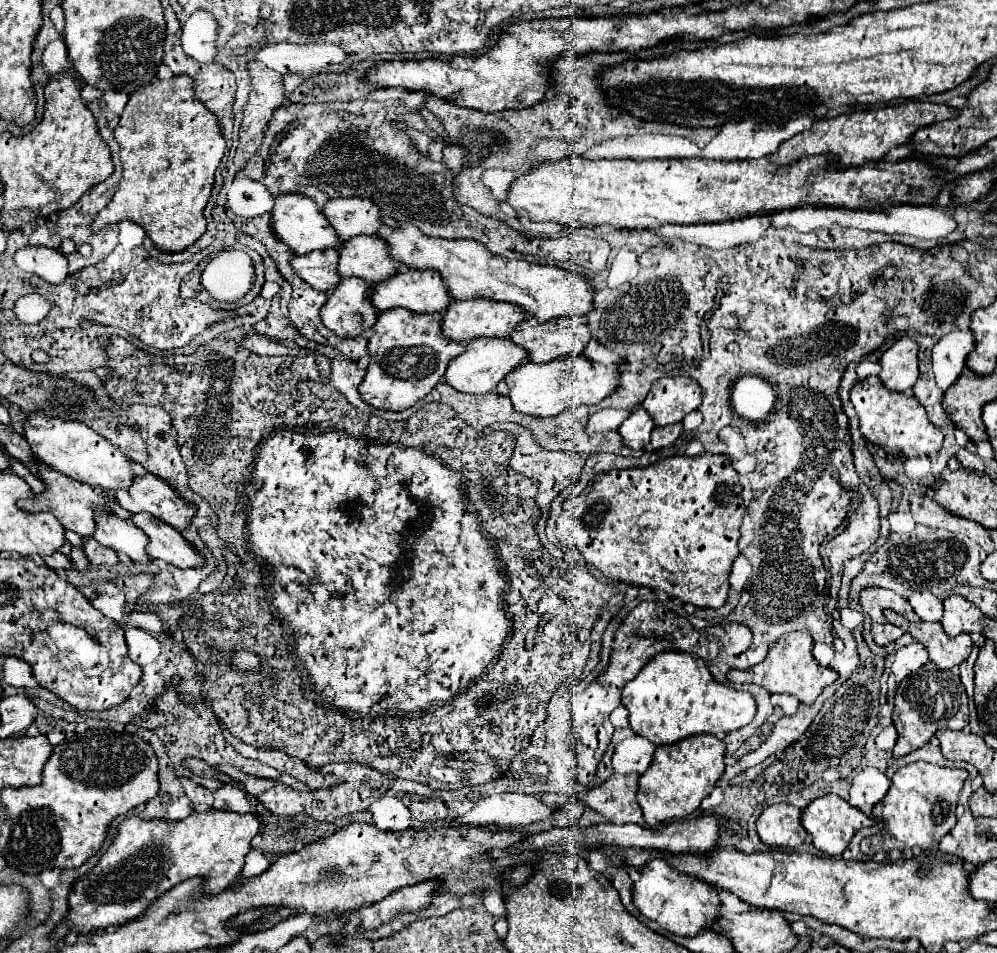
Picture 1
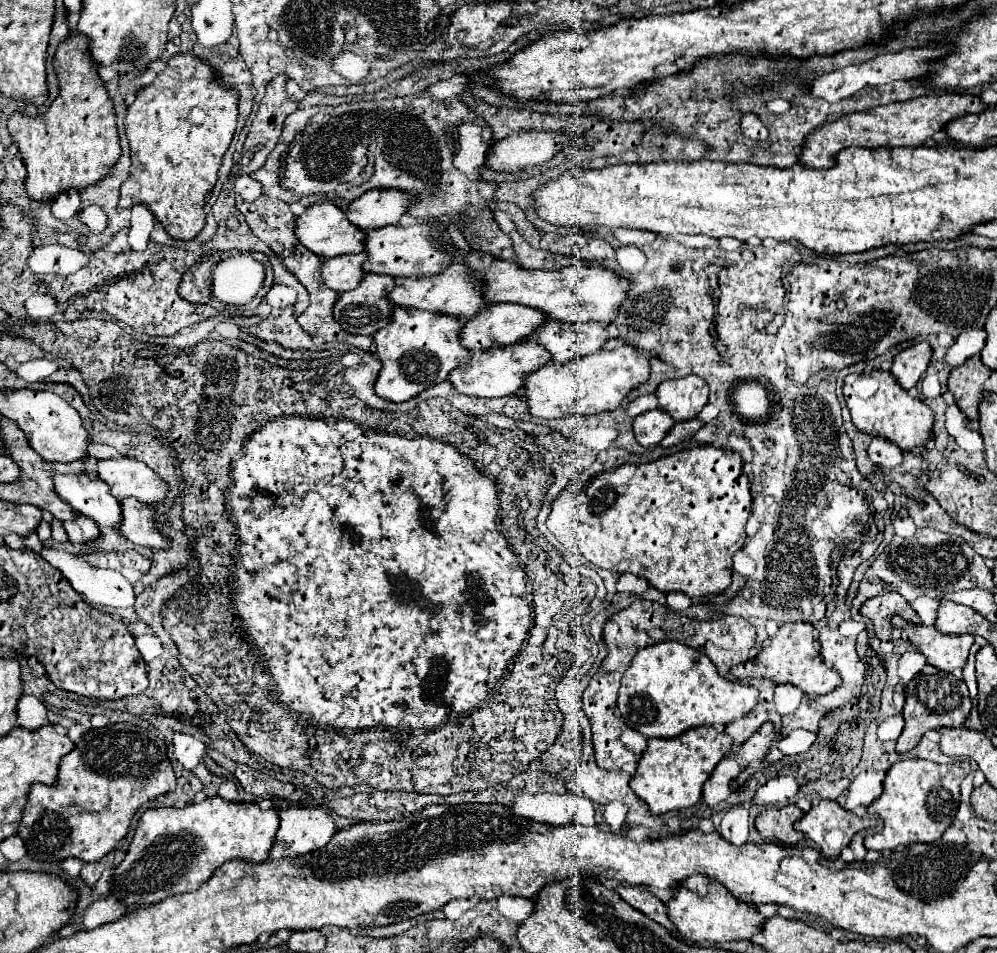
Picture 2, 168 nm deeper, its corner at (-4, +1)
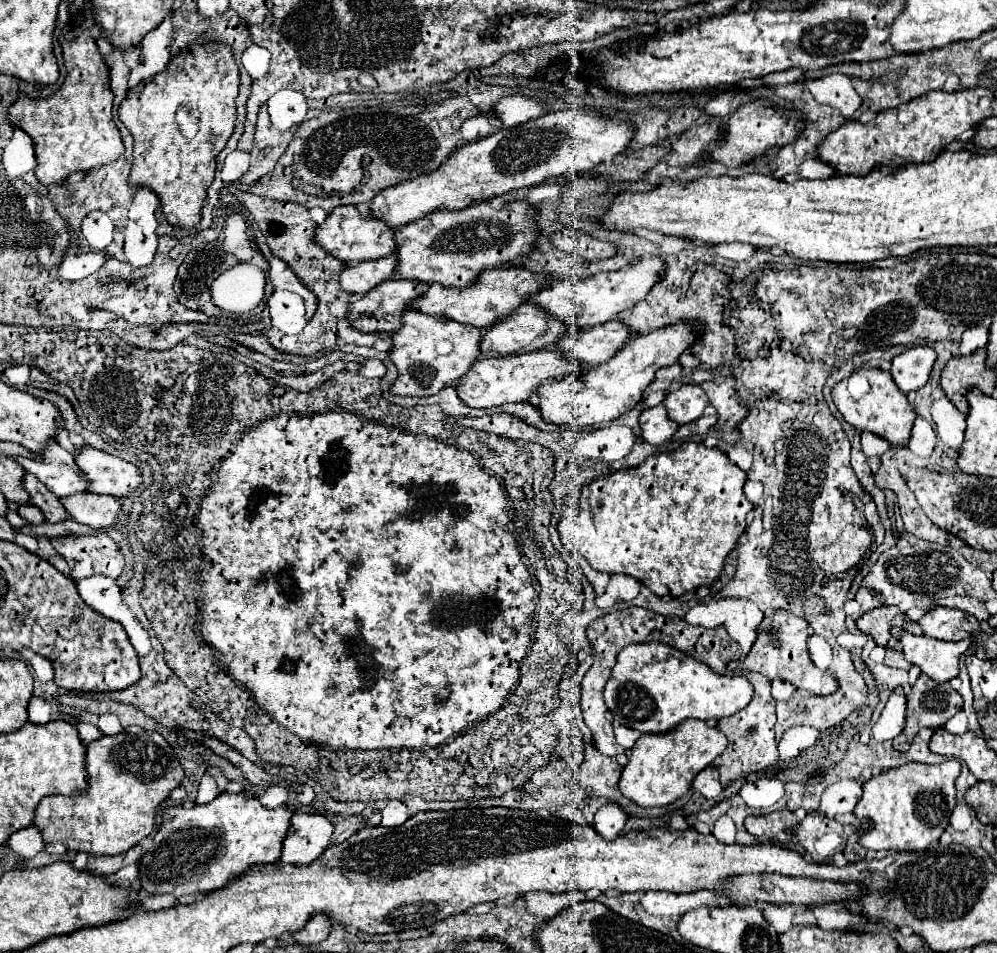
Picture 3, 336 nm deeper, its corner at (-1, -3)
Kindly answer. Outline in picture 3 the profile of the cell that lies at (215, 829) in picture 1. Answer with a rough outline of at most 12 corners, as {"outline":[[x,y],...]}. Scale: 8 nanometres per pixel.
{"outline":[[167,808],[141,890],[213,892],[281,858],[293,808]]}

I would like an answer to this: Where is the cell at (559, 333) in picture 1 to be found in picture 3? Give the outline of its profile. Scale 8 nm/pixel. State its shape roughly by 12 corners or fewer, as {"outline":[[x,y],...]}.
{"outline":[[609,320],[561,338],[557,348],[595,368],[627,344],[631,328]]}

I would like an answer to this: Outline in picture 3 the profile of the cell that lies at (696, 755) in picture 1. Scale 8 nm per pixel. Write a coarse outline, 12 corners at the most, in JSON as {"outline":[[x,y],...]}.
{"outline":[[705,722],[641,734],[619,788],[671,804],[727,746]]}

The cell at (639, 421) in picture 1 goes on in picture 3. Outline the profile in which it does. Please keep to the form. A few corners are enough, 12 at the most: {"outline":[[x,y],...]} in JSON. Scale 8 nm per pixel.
{"outline":[[663,404],[639,416],[643,440],[651,446],[671,442],[679,428]]}

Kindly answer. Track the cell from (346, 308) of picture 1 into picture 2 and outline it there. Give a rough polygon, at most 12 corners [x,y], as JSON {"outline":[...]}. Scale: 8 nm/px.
{"outline":[[366,274],[338,294],[334,320],[374,334],[392,314],[392,276]]}

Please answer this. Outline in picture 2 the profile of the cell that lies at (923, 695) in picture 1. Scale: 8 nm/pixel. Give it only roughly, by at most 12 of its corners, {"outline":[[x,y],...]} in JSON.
{"outline":[[926,664],[906,686],[896,752],[970,716],[964,680]]}

